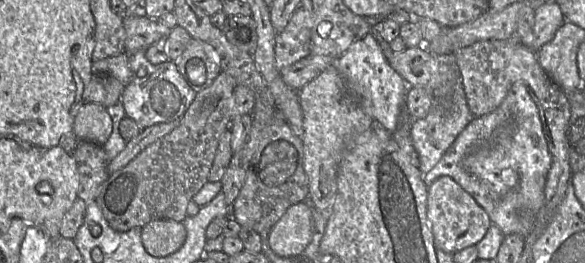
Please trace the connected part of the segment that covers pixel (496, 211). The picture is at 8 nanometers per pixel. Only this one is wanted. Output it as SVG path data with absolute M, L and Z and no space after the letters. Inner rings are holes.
M515 82L496 110L470 121L439 162L424 174L423 181L426 186L430 186L441 176L451 177L485 210L491 223L499 227L504 236L519 234L524 238L532 230L537 212L543 205L544 188L551 163L552 157L537 106L524 84ZM482 144L500 147L503 150L503 159L498 162L498 170L511 169L518 176L517 184L503 195L496 194L462 166L464 158Z

